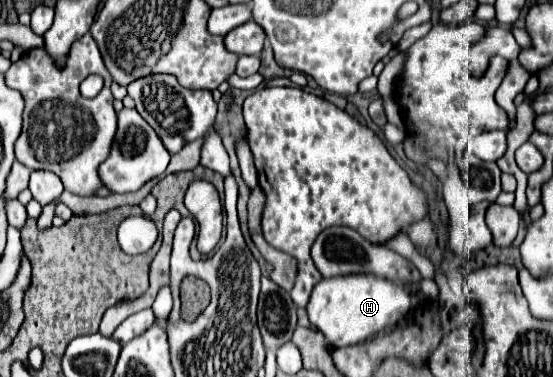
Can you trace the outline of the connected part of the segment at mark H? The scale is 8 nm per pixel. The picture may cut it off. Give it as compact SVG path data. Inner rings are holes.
M371 274L357 276L335 276L323 278L311 294L307 304L309 320L319 328L327 342L333 346L351 346L361 344L373 338L377 332L401 320L411 308L411 294L389 280L381 280Z

